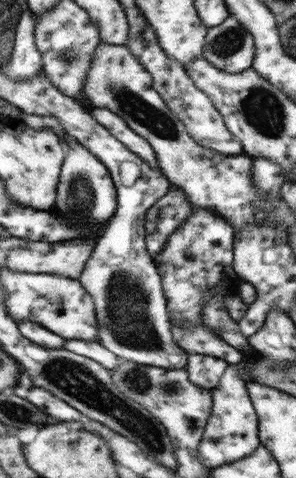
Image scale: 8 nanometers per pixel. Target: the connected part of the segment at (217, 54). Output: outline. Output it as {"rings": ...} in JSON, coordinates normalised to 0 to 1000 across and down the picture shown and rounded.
{"rings":[[[774,33],[747,52],[703,59],[679,117],[733,144],[767,153],[841,144],[858,115],[858,79],[794,36]]]}

